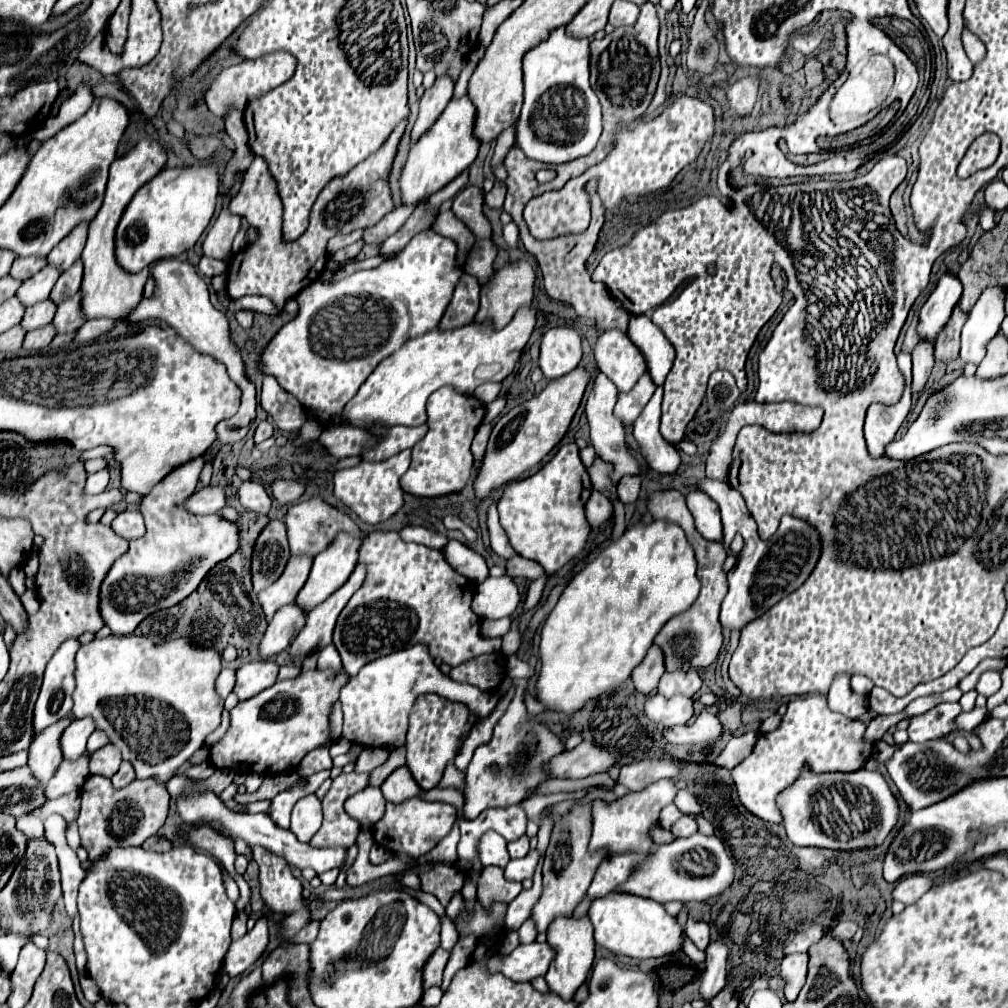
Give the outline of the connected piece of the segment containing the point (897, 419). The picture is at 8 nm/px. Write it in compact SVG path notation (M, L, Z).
M899 355L899 369L905 375L905 391L895 405L875 403L867 409L865 441L871 457L881 457L885 445L895 437L911 409L911 355Z

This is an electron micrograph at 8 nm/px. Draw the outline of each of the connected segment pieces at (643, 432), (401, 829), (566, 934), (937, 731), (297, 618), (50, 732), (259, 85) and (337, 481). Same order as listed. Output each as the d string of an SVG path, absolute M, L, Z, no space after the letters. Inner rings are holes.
M657 385L651 401L647 403L645 411L637 417L633 425L633 435L641 447L643 457L647 463L659 473L675 473L679 467L679 455L673 445L669 445L663 435L659 433L661 423L661 397L663 387Z
M419 797L405 799L403 803L387 803L385 815L373 825L375 843L383 845L391 853L405 853L411 859L417 859L429 853L443 837L447 837L455 825L455 807L449 803L429 803Z
M587 917L583 919L555 919L551 927L547 929L547 941L557 949L557 957L553 959L545 979L547 985L553 993L557 993L563 1001L571 1001L575 991L585 983L591 965L593 965L593 955L595 955L595 941L593 941L593 927Z
M939 703L923 715L909 717L909 737L915 743L937 739L953 731L953 719L961 713L959 703Z
M295 603L281 607L271 619L265 635L261 637L261 643L259 643L261 657L269 659L285 651L291 645L291 641L299 635L303 625L305 625L305 615Z
M65 717L61 723L55 723L55 725L47 727L29 745L27 767L31 769L33 779L41 787L45 787L53 779L57 767L63 761L61 751L59 751L59 735L63 733L63 727L67 727L67 723L71 723L71 721Z
M275 53L275 55L267 55L267 57L259 57L253 61L243 61L239 65L233 65L229 69L223 69L205 89L205 101L209 105L209 109L217 115L217 117L225 117L225 113L229 109L239 109L243 111L249 101L263 97L267 91L271 91L273 87L277 87L279 83L285 83L295 71L295 59L289 53Z
M405 449L385 461L377 461L377 463L361 461L357 467L337 469L333 473L333 495L349 511L353 511L361 521L369 525L387 521L405 505L405 493L399 485L399 479L409 469L409 463L411 463L411 449Z

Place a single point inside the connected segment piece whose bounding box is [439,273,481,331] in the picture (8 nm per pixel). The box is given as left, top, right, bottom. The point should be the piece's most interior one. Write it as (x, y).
(465, 303)

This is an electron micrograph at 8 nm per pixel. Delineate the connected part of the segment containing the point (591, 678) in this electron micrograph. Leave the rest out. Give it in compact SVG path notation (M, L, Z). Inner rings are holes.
M653 521L649 525L635 523L603 553L599 553L595 561L575 575L575 579L561 593L555 609L547 615L539 641L541 671L537 673L535 683L537 701L547 711L571 717L581 711L589 699L617 689L643 661L663 625L671 617L687 611L697 595L697 559L683 529L667 521Z

